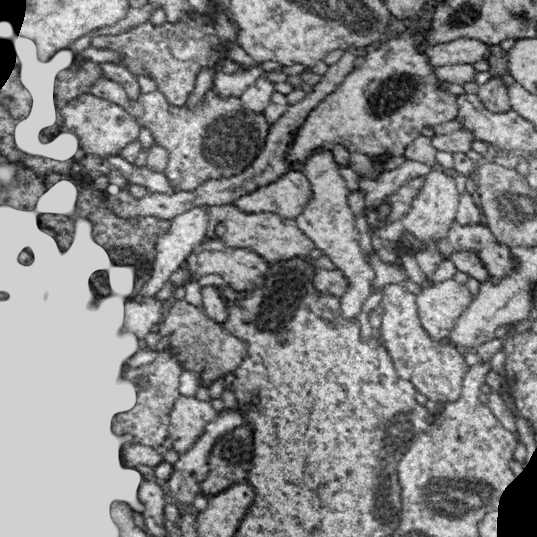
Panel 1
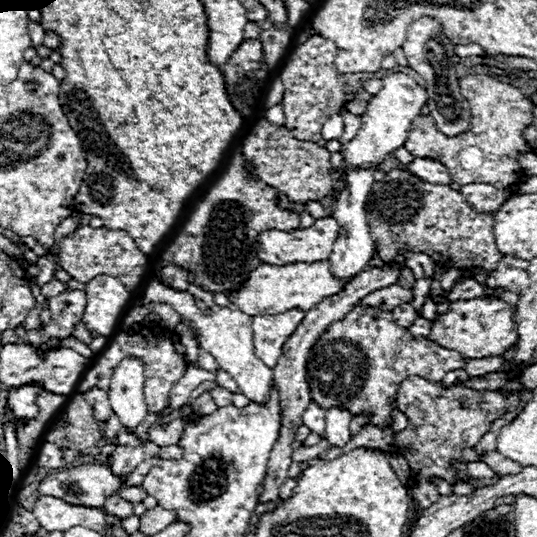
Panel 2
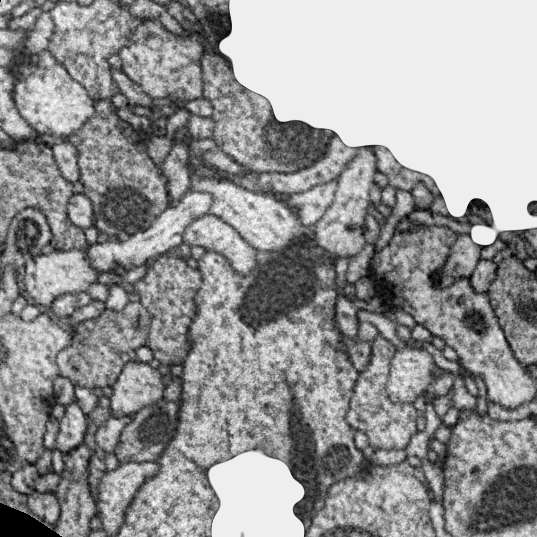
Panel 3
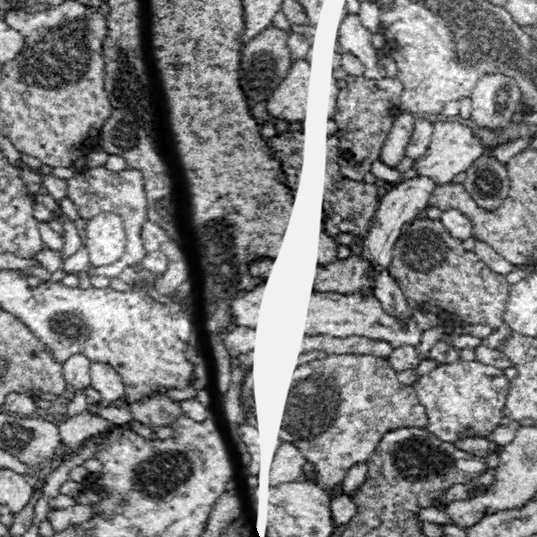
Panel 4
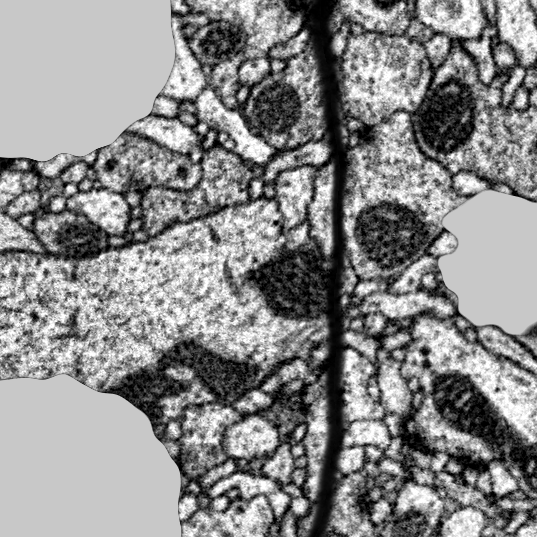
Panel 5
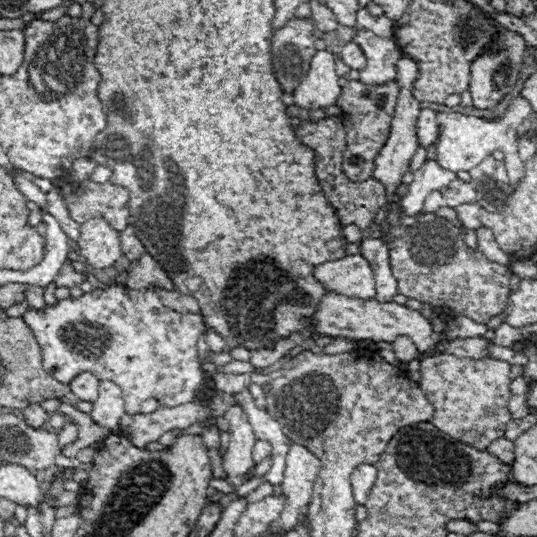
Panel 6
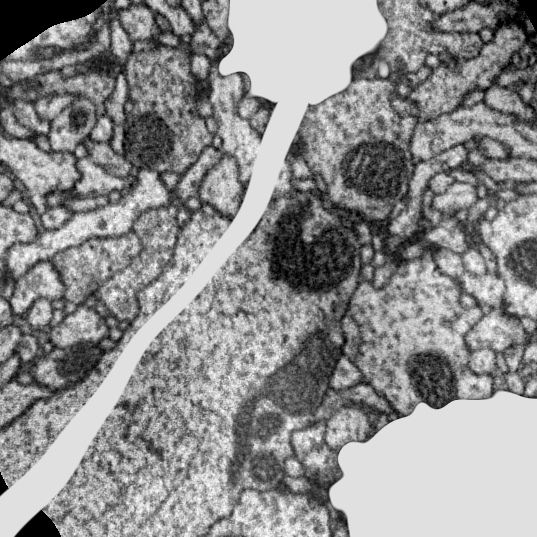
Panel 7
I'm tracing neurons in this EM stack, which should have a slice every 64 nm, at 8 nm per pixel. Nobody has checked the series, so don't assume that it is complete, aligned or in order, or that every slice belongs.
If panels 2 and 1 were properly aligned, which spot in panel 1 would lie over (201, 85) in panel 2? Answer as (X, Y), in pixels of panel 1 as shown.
(266, 475)

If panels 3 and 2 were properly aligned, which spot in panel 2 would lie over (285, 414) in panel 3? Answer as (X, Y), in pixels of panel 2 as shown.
(173, 190)

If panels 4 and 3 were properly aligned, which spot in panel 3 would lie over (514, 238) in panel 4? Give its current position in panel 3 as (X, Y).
(37, 169)

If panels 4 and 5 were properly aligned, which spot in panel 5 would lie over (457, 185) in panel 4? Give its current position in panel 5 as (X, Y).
(213, 71)

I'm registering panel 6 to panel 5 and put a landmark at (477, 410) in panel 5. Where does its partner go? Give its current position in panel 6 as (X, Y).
(139, 499)

